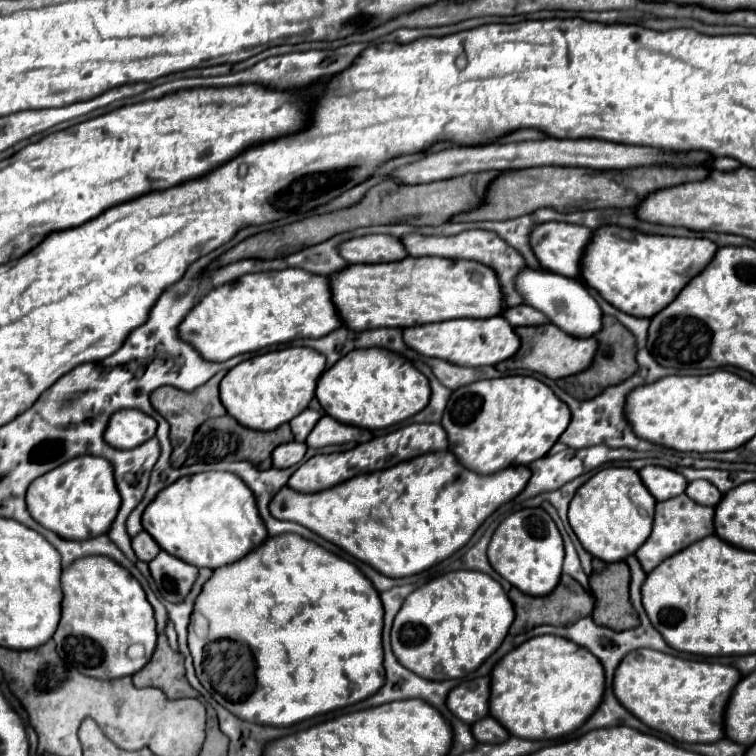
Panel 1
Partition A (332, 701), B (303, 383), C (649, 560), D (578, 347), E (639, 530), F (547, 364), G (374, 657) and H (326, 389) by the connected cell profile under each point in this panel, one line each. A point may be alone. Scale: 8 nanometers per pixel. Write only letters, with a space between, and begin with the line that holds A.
A G
B
C
D F
E
H

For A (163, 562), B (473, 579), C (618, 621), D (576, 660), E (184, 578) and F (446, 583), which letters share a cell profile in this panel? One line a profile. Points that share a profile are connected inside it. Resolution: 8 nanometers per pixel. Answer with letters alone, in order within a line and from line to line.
A E
B F
C
D

